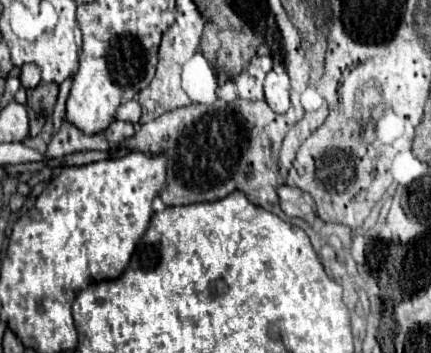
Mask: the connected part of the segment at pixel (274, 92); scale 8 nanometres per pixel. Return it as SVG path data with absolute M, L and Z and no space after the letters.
M269 71L265 77L265 101L275 113L289 109L289 75L285 71Z

